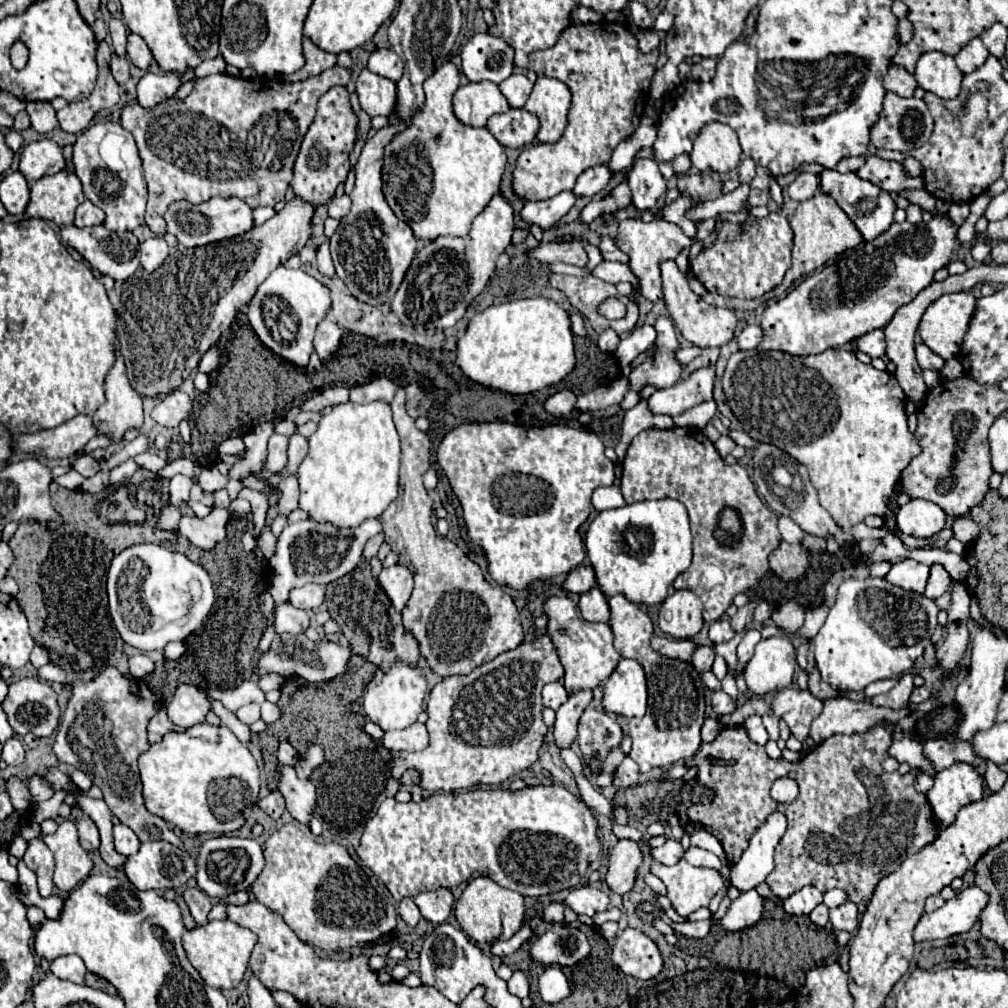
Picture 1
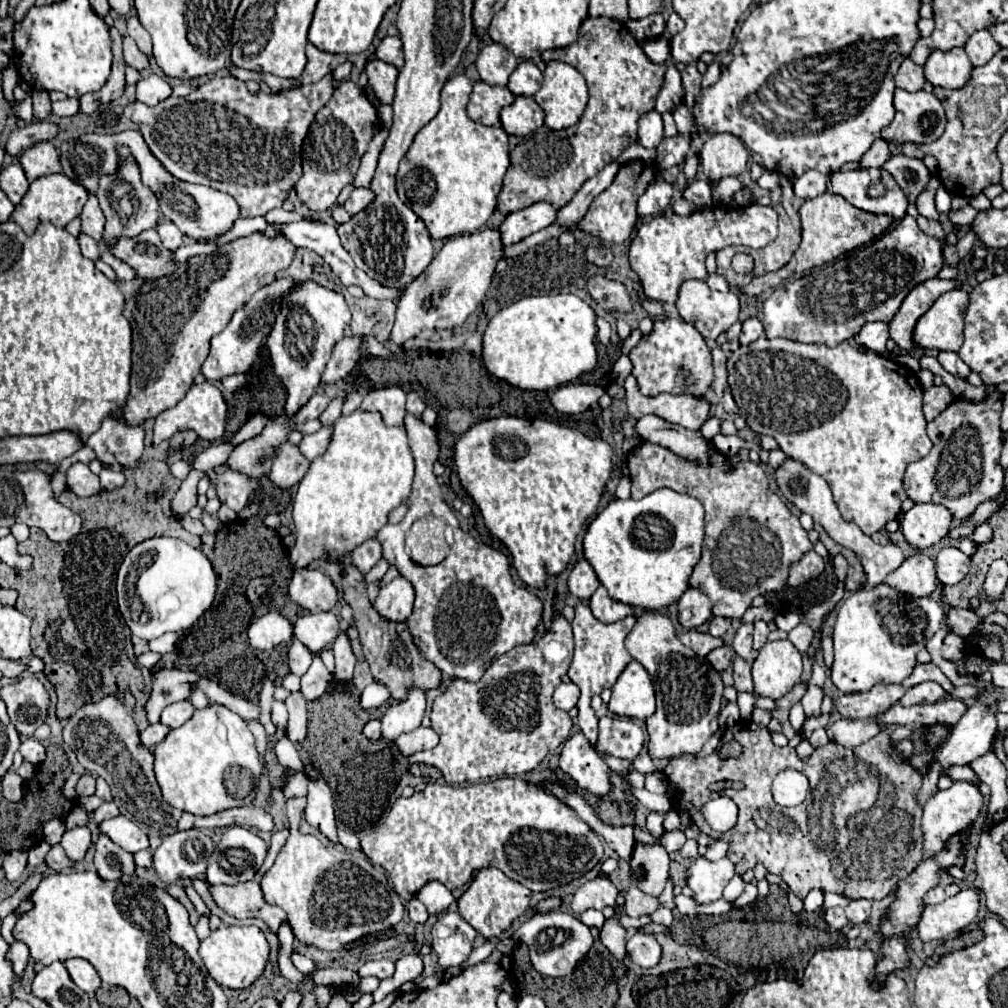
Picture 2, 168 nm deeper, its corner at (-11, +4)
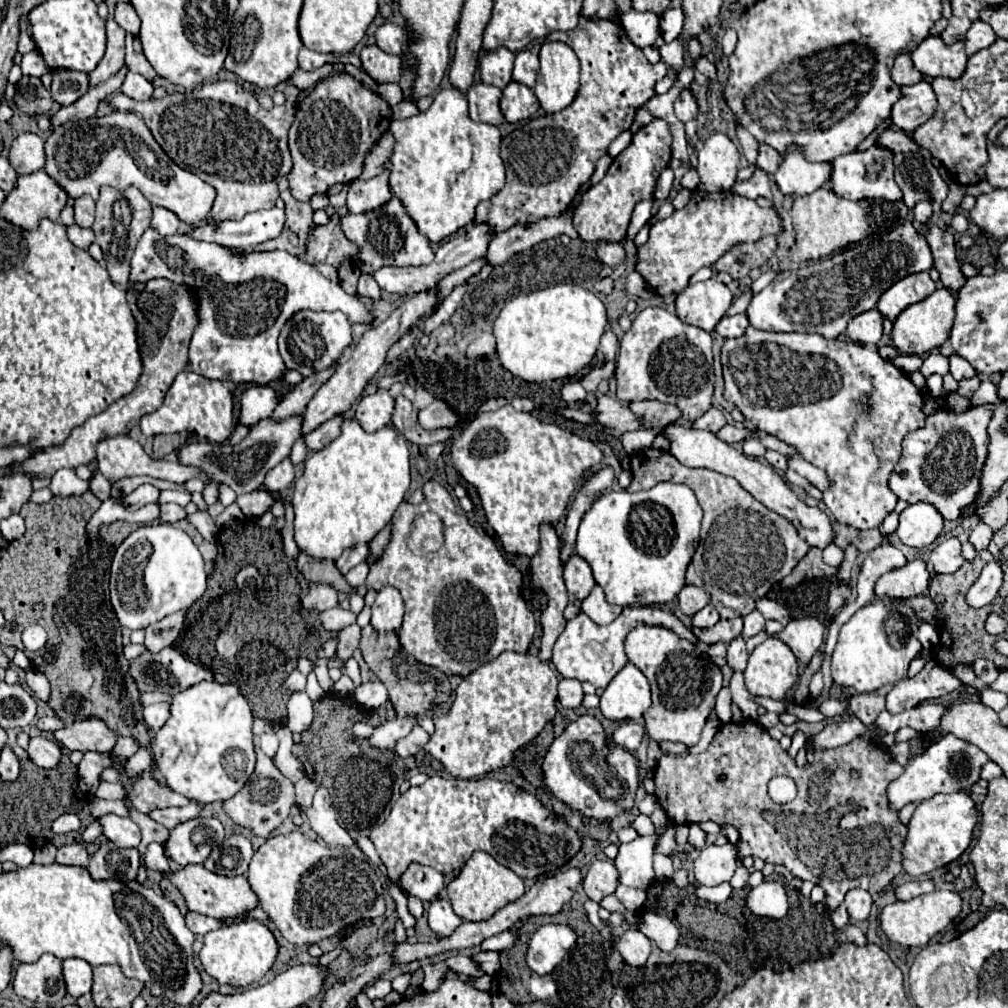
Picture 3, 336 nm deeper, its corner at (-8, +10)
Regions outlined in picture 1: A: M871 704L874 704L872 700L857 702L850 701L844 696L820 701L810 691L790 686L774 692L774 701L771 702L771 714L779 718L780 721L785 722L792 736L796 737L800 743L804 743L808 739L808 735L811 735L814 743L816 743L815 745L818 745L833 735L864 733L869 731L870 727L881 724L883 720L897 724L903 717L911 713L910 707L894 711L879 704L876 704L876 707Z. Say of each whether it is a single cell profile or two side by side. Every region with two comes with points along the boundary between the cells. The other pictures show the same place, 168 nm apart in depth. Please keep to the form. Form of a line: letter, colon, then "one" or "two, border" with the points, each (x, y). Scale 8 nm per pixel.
A: two, border (823, 701), (821, 711), (811, 724), (810, 734)

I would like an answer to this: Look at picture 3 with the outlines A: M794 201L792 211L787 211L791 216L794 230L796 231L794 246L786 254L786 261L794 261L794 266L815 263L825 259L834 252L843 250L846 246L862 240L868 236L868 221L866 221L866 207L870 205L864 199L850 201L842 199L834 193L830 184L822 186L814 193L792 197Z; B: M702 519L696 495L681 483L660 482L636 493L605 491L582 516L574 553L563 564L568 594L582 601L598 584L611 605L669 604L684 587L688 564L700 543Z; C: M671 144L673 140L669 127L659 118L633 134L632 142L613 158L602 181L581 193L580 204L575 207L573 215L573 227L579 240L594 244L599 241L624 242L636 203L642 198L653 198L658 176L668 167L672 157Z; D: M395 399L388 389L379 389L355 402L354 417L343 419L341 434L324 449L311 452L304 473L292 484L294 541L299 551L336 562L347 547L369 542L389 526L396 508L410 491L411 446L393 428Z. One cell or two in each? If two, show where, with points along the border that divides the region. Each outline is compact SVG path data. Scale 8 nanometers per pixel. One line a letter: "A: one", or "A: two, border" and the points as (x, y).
A: one
B: two, border (574, 553), (589, 566), (593, 579), (597, 583)
C: one
D: two, border (354, 416), (368, 432), (374, 431), (381, 426), (391, 425)

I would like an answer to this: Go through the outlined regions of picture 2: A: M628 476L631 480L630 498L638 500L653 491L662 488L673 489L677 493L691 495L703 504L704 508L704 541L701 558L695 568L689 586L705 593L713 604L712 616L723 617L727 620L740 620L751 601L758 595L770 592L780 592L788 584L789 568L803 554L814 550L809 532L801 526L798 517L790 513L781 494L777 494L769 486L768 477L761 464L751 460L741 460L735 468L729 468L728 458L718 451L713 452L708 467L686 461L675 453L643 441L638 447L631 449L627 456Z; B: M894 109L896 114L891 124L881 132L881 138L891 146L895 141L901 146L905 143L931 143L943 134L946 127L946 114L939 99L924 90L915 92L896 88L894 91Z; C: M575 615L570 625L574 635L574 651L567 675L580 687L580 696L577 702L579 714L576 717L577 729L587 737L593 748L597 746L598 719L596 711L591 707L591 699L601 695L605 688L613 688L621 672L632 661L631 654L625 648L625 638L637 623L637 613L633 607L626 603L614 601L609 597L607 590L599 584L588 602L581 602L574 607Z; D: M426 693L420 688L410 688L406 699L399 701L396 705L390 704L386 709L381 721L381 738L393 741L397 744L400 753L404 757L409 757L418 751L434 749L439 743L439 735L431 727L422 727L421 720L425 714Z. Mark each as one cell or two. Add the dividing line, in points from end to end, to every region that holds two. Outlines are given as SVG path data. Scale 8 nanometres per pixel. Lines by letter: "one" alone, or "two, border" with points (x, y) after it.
A: one
B: one
C: two, border (587, 603), (592, 614), (598, 620), (605, 623), (615, 622), (628, 614), (635, 613)
D: two, border (420, 726), (408, 732), (403, 732), (394, 741)

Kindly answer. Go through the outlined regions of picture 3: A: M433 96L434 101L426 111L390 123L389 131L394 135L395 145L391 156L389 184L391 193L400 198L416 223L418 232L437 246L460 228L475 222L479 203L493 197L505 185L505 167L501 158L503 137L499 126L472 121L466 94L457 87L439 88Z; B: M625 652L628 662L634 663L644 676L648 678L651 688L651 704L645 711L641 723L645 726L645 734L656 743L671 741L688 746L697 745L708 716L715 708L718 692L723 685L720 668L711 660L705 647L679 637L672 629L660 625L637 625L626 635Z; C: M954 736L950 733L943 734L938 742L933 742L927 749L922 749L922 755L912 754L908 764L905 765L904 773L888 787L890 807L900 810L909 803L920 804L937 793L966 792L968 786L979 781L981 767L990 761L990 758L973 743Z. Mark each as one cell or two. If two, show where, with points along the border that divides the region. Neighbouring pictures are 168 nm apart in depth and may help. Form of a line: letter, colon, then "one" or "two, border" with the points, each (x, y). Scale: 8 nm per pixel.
A: one
B: one
C: one

